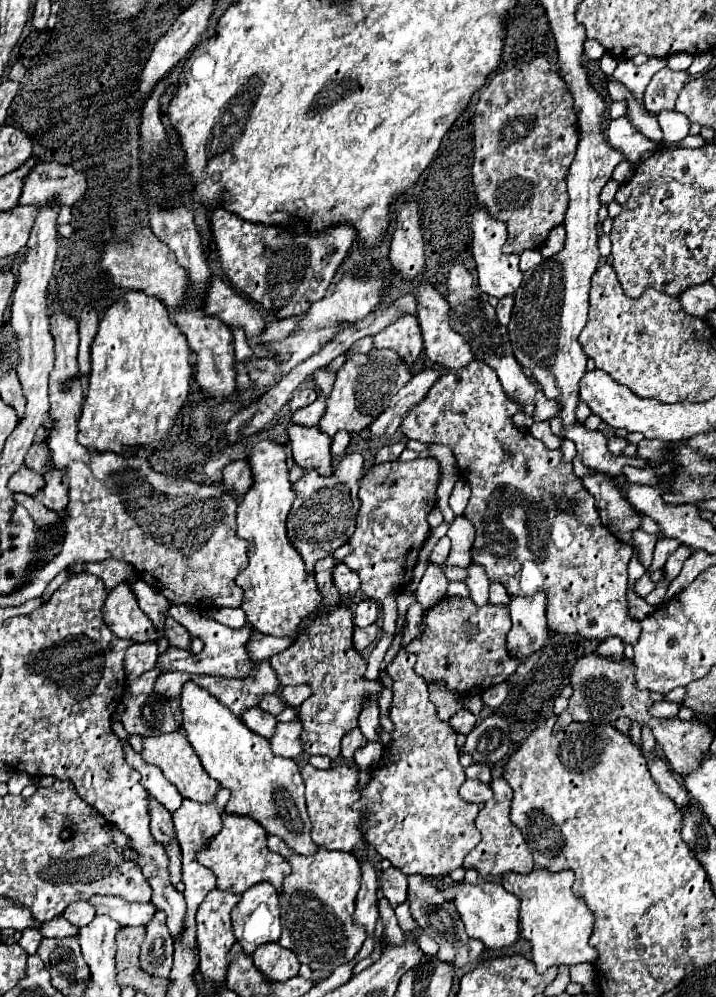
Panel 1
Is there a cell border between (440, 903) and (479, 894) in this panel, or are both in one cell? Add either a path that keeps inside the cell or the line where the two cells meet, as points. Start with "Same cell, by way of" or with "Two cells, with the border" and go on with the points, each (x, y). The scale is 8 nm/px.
Two cells, with the border (453, 901), (459, 916), (462, 918), (466, 933), (472, 939), (477, 939), (477, 942), (482, 942), (485, 948)

